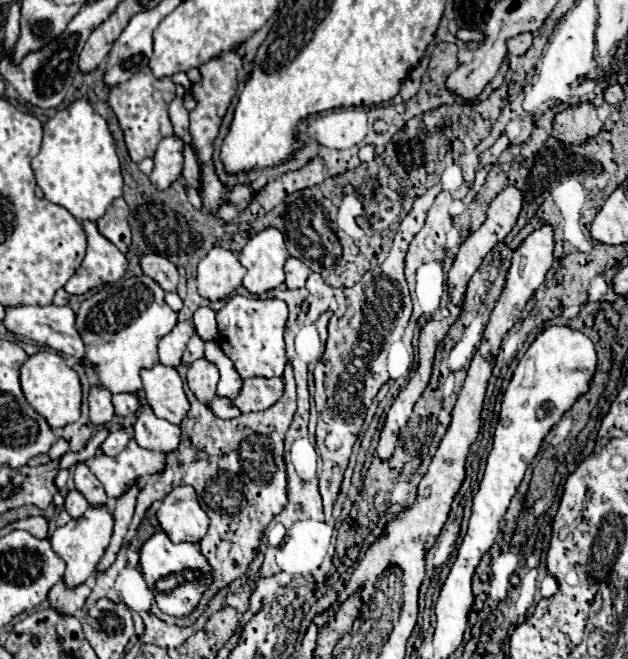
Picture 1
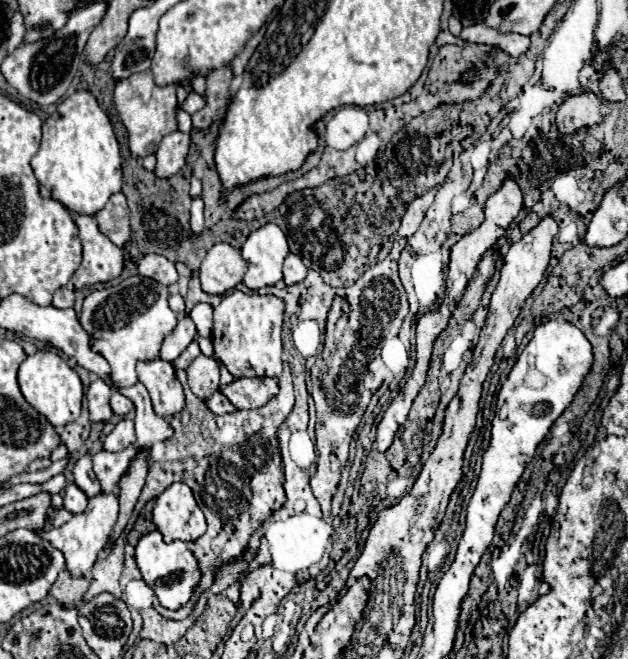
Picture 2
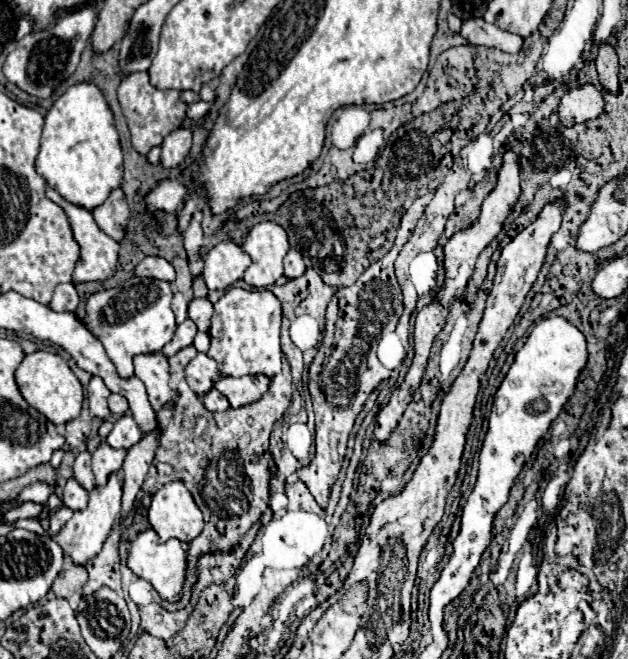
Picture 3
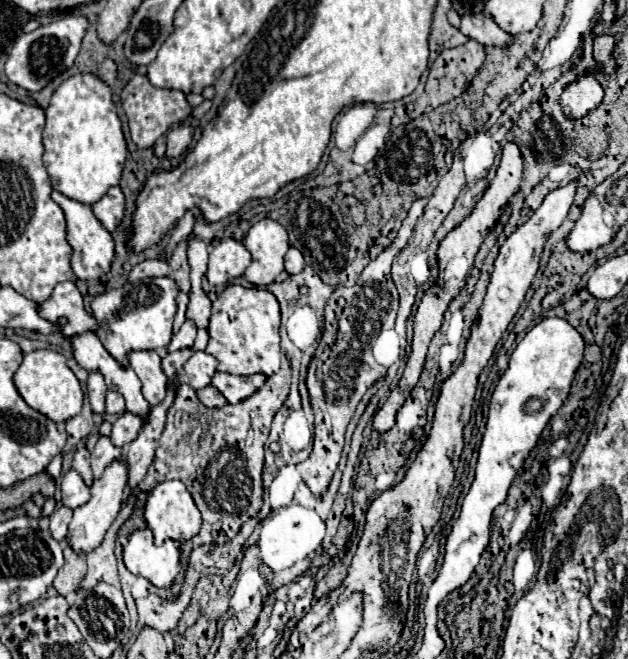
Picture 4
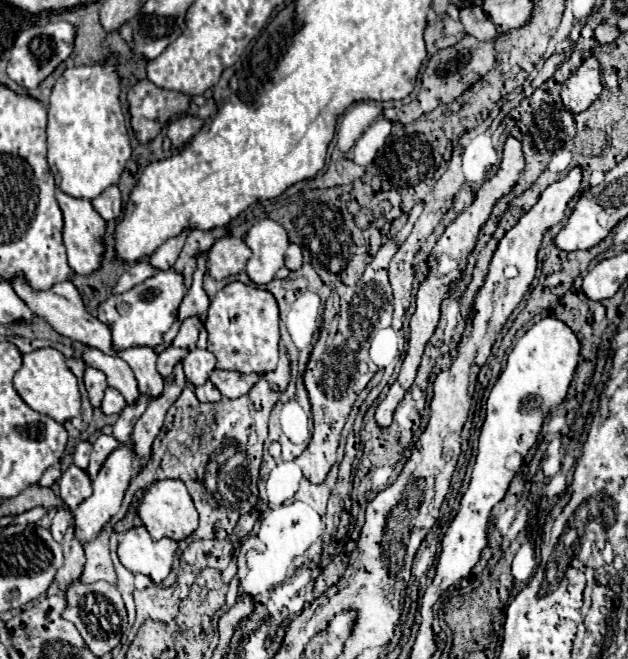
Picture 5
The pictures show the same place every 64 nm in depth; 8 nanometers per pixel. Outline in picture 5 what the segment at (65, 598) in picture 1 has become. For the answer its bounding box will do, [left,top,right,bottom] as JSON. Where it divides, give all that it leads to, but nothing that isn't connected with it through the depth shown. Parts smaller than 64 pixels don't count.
[56,520,84,590]

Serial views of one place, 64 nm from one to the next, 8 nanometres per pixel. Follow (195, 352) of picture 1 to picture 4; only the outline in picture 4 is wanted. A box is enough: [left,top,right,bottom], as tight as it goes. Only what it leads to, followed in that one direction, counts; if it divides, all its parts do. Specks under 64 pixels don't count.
[162,348,194,385]

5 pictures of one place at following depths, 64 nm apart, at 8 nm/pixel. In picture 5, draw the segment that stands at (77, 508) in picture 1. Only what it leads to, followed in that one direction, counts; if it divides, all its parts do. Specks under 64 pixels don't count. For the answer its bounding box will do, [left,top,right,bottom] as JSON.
[60,464,92,510]

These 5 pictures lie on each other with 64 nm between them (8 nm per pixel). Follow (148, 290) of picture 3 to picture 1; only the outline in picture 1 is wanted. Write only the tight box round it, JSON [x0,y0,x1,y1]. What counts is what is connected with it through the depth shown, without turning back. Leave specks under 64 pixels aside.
[76,276,176,394]

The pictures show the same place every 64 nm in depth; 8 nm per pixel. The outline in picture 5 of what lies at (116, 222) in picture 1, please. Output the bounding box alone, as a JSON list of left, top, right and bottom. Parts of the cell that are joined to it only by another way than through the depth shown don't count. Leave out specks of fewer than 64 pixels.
[92,186,122,220]

